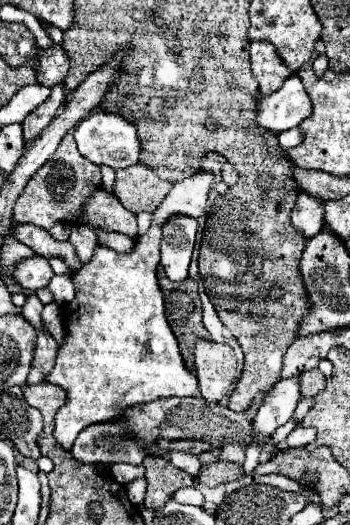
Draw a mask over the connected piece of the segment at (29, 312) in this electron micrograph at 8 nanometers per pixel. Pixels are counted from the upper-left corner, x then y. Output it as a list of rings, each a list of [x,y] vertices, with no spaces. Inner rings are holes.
[[[30,295],[28,301],[26,301],[26,305],[22,307],[22,315],[24,315],[24,319],[28,319],[28,321],[34,325],[34,329],[50,335],[48,327],[46,327],[44,321],[42,321],[42,307],[44,307],[44,305],[40,303],[40,299],[38,299],[36,295]]]

